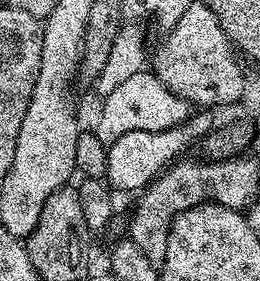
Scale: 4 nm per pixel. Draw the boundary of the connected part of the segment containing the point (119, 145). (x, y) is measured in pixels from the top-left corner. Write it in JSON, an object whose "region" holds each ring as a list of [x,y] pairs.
{"region":[[[199,109],[192,112],[186,120],[165,131],[129,131],[119,139],[108,144],[107,165],[104,180],[112,190],[133,191],[144,190],[158,175],[165,165],[177,158],[189,145],[193,146],[205,138],[214,128],[214,115],[210,110]]]}

